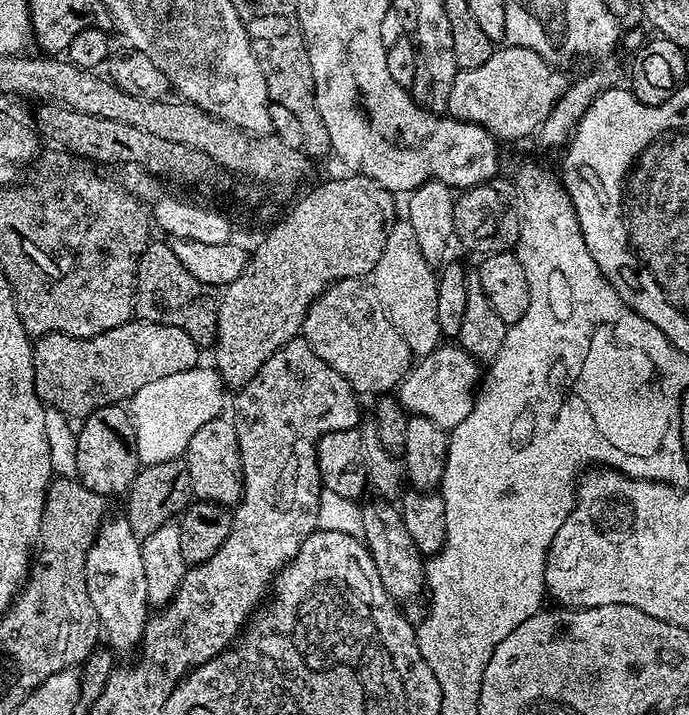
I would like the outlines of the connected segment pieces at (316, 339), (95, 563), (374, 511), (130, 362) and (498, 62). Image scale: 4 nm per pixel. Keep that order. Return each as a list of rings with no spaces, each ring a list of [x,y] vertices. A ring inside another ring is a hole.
[[[340,280],[331,284],[310,306],[304,319],[303,339],[342,378],[352,383],[357,393],[388,394],[403,380],[414,363],[412,352],[402,334],[394,330],[388,315],[378,302],[371,283],[359,280]]]
[[[127,519],[106,520],[86,558],[86,586],[90,602],[99,615],[101,631],[109,649],[115,653],[135,651],[144,636],[150,615],[146,594],[146,572],[143,569],[141,541],[134,538]]]
[[[372,498],[368,505],[361,507],[362,532],[360,536],[369,554],[374,558],[374,566],[378,570],[378,578],[382,578],[382,586],[389,596],[397,602],[416,600],[425,595],[424,582],[425,557],[418,550],[414,538],[410,538],[410,530],[406,530],[406,522],[402,522],[400,509],[393,501],[383,498]]]
[[[139,318],[90,338],[51,332],[39,337],[32,346],[34,390],[49,409],[63,412],[69,418],[83,418],[99,408],[131,401],[135,392],[142,390],[142,386],[158,382],[158,378],[170,378],[170,374],[193,371],[199,365],[196,363],[200,360],[200,352],[201,345],[196,344],[186,330],[178,330],[178,326],[150,324]]]
[[[497,47],[482,66],[462,68],[450,86],[447,115],[453,120],[482,126],[497,141],[520,140],[535,133],[546,122],[550,110],[570,83],[553,61],[543,60],[534,50]]]

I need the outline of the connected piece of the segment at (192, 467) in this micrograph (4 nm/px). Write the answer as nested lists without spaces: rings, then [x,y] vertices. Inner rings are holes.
[[[227,415],[215,416],[206,426],[201,426],[190,438],[188,450],[182,459],[188,467],[192,495],[196,500],[205,500],[225,506],[235,506],[244,496],[244,475],[238,450],[238,434],[235,423]]]

